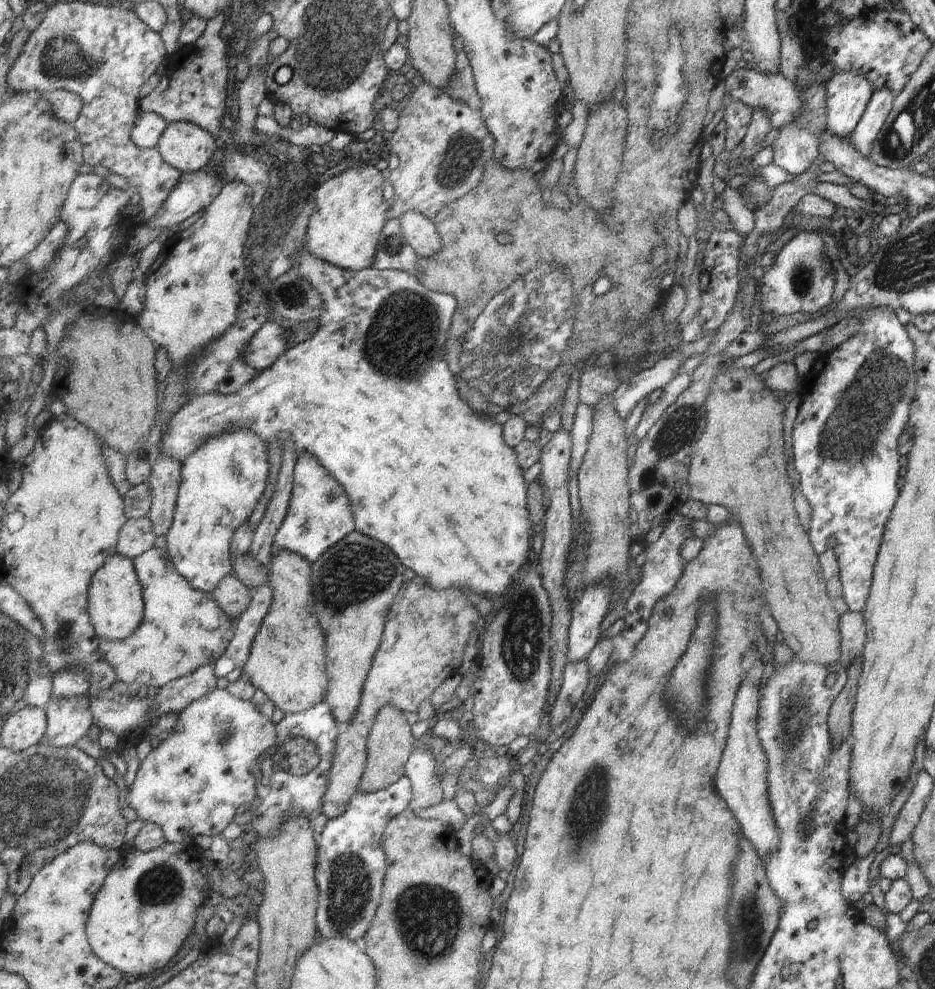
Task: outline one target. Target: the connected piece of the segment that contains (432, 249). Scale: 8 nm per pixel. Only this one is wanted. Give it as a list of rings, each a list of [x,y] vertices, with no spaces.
[[[411,211],[401,218],[406,239],[426,258],[442,252],[442,238],[436,224],[422,212]]]

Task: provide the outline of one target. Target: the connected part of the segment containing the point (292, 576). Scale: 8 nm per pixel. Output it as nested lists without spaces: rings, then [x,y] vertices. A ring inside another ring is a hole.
[[[292,550],[273,554],[272,560],[269,575],[275,600],[256,636],[245,672],[278,709],[296,714],[326,701],[330,686],[327,640],[314,604],[313,564]]]

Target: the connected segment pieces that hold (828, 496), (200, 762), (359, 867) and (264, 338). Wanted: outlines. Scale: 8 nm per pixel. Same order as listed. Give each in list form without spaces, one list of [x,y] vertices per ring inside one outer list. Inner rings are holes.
[[[873,307],[867,309],[862,316],[858,316],[858,331],[850,340],[840,344],[836,349],[821,355],[812,369],[803,376],[801,381],[801,403],[798,408],[798,416],[794,422],[792,442],[794,446],[794,465],[800,476],[801,494],[806,498],[812,509],[810,527],[808,526],[808,540],[816,555],[832,550],[838,568],[840,569],[840,582],[842,583],[843,601],[848,606],[848,611],[860,614],[866,606],[872,585],[873,567],[878,557],[878,550],[884,535],[884,524],[890,518],[890,510],[896,504],[898,498],[898,478],[900,478],[900,454],[896,450],[900,434],[905,432],[904,426],[908,422],[909,407],[916,388],[916,376],[914,370],[914,344],[907,334],[906,328],[900,323],[895,312],[889,307]]]
[[[218,688],[216,692],[210,692],[208,696],[204,696],[204,699],[198,700],[195,704],[188,706],[179,716],[179,721],[174,727],[174,730],[169,734],[169,737],[165,741],[162,741],[161,745],[155,748],[147,756],[145,761],[142,762],[143,766],[137,774],[137,779],[130,787],[130,792],[128,792],[129,799],[127,804],[137,812],[139,819],[142,820],[144,824],[162,824],[169,843],[187,844],[194,842],[198,836],[206,835],[214,838],[218,836],[218,834],[222,834],[230,824],[234,823],[236,816],[238,816],[238,810],[240,810],[244,804],[250,804],[255,807],[258,803],[261,803],[264,792],[271,782],[270,778],[275,767],[305,776],[306,774],[310,774],[310,772],[314,772],[320,765],[321,760],[322,751],[318,748],[315,740],[310,740],[306,737],[293,737],[288,740],[280,738],[277,725],[272,722],[271,718],[264,716],[252,701],[240,700],[240,698],[236,698],[228,689],[220,690],[220,688]]]
[[[405,777],[394,786],[370,793],[359,791],[348,812],[330,819],[319,839],[319,865],[317,880],[320,888],[318,910],[319,933],[325,938],[364,938],[382,904],[384,880],[388,877],[388,856],[382,848],[382,838],[392,818],[411,809],[414,783]],[[354,922],[354,926],[352,926]]]
[[[268,322],[250,342],[246,362],[260,372],[271,368],[290,349],[288,339],[289,330],[278,322]]]

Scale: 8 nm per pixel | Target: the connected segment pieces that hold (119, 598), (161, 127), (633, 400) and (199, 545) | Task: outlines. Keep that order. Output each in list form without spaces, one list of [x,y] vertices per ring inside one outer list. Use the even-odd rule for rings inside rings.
[[[112,556],[104,568],[94,576],[91,597],[91,616],[96,631],[106,640],[126,640],[134,636],[134,632],[141,628],[146,618],[147,601],[142,581],[138,576],[135,560],[128,556]]]
[[[143,112],[139,113],[139,120],[136,120],[136,127],[132,132],[132,138],[139,148],[146,150],[159,149],[164,134],[171,126],[168,120],[160,114]]]
[[[682,356],[664,358],[653,368],[634,376],[630,382],[623,383],[612,397],[620,416],[626,420],[634,412],[638,402],[648,398],[658,388],[664,389],[670,385],[670,382],[674,382],[687,359]]]
[[[234,428],[208,440],[196,454],[184,461],[184,484],[172,530],[168,532],[167,551],[178,572],[194,586],[206,593],[214,593],[224,578],[235,573],[232,564],[232,542],[236,530],[252,519],[260,500],[264,499],[266,484],[270,482],[270,448],[266,440],[252,428]]]

